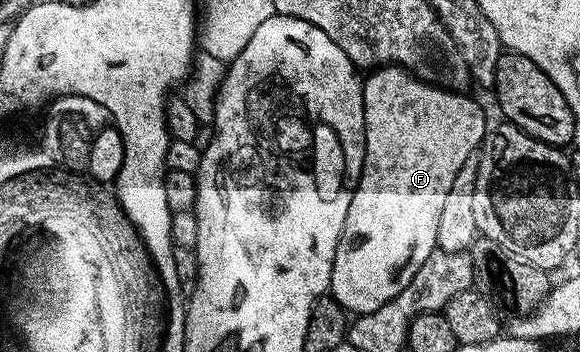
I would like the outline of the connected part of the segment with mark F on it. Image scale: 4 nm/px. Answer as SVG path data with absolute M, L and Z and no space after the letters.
M383 66L374 69L370 74L373 75L371 75L370 78L366 77L364 79L365 87L363 88L363 104L365 105L365 163L361 169L361 178L357 181L357 189L353 191L351 196L351 208L347 208L347 220L343 220L343 232L339 236L339 244L335 248L335 260L333 261L333 271L331 272L331 280L329 281L329 290L331 291L332 298L335 299L345 311L353 316L360 316L367 312L375 312L375 308L383 308L383 304L387 304L387 300L399 296L399 292L403 292L403 288L407 288L407 284L411 284L415 272L419 272L419 268L423 268L427 256L431 256L434 250L438 249L437 233L439 232L439 216L443 213L443 200L447 200L447 192L451 192L451 184L455 184L455 176L459 176L459 168L463 168L463 164L467 164L467 160L478 153L479 147L487 138L487 126L485 130L485 114L481 111L481 106L475 99L468 98L468 93L454 92L440 86L435 86L432 82L423 82L416 74L411 74L409 71L401 69L399 66Z

